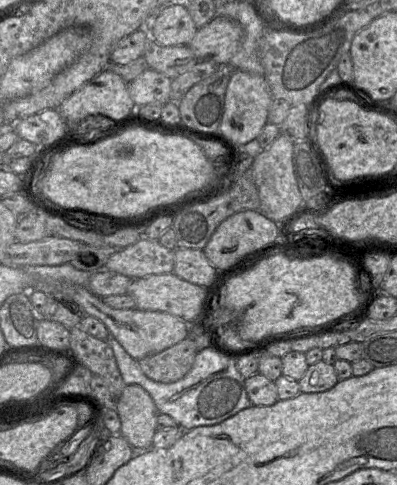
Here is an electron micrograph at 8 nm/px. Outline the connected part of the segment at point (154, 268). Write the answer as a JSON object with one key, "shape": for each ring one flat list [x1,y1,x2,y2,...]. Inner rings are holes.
{"shape":[[142,236,136,243,113,254,105,269,131,279,140,279,173,273,174,258,174,251,162,246,158,240]]}

